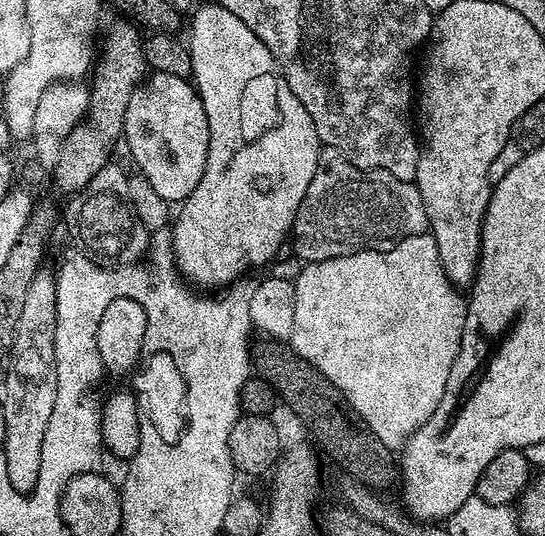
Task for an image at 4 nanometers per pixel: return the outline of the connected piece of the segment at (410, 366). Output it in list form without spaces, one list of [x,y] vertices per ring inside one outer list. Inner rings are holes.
[[[418,234],[409,236],[391,250],[358,250],[356,254],[349,256],[337,256],[320,262],[309,262],[300,269],[294,284],[293,332],[289,345],[306,362],[313,364],[313,368],[317,368],[317,372],[321,372],[321,376],[325,376],[325,380],[329,380],[329,384],[333,384],[343,393],[343,399],[353,408],[353,412],[357,412],[359,419],[371,429],[373,436],[377,436],[377,440],[381,440],[381,444],[385,444],[392,452],[398,451],[405,445],[411,434],[417,432],[417,428],[421,424],[425,424],[425,420],[429,420],[429,416],[433,416],[433,412],[437,412],[437,404],[441,404],[445,384],[449,384],[449,372],[453,372],[453,364],[459,355],[467,319],[467,304],[464,295],[459,295],[462,293],[452,286],[451,281],[447,278],[441,260],[435,252],[434,240],[430,236]]]

